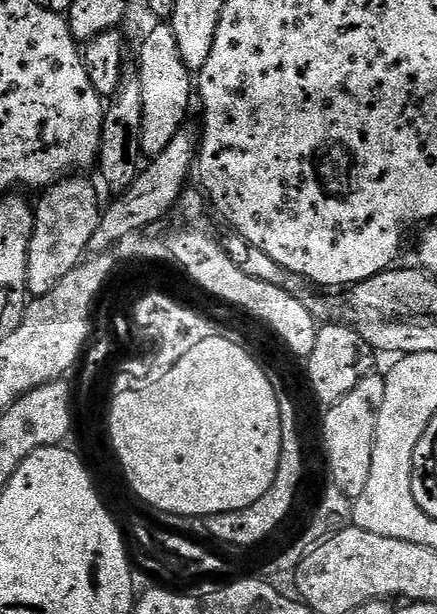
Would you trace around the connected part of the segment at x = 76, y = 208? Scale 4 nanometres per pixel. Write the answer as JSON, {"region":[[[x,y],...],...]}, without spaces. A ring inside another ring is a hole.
{"region":[[[71,174],[66,178],[60,178],[42,193],[39,204],[34,205],[35,225],[29,242],[29,258],[27,259],[27,291],[32,297],[44,296],[65,278],[78,264],[83,263],[88,255],[91,239],[99,225],[101,215],[101,203],[95,188],[87,180],[82,180],[82,175]]]}

